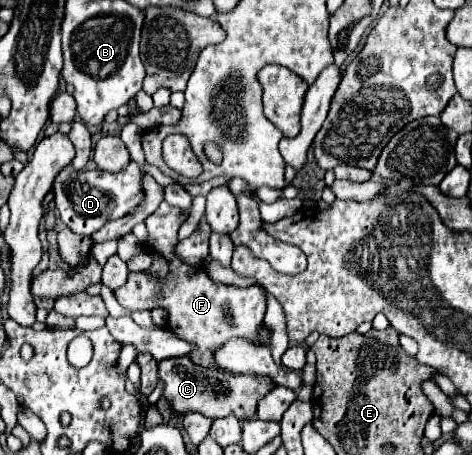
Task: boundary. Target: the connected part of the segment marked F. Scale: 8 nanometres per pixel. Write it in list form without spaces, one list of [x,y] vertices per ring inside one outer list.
[[[161,203],[155,213],[151,213],[145,219],[149,239],[147,245],[155,257],[153,265],[147,271],[141,273],[129,273],[129,279],[123,287],[115,289],[115,297],[121,307],[129,311],[141,311],[141,309],[155,309],[163,307],[167,309],[167,327],[171,327],[173,333],[179,337],[191,341],[197,345],[195,353],[189,353],[189,357],[197,365],[215,365],[211,353],[215,347],[223,345],[231,337],[247,337],[251,341],[259,343],[269,343],[263,341],[257,335],[259,325],[263,323],[263,315],[267,309],[267,299],[265,299],[265,289],[261,285],[251,285],[251,287],[227,287],[219,285],[209,279],[205,269],[201,265],[185,265],[179,261],[173,253],[177,245],[177,231],[185,217],[171,207],[169,203]]]

